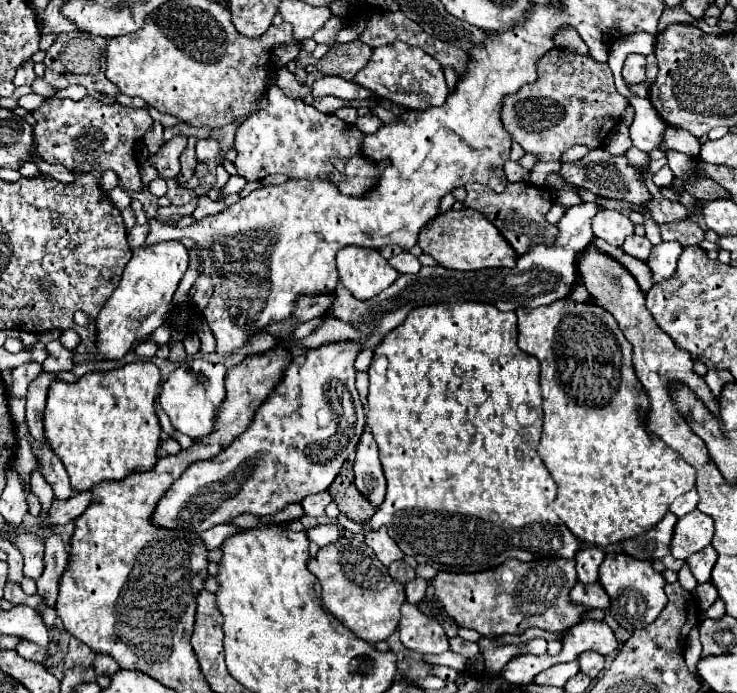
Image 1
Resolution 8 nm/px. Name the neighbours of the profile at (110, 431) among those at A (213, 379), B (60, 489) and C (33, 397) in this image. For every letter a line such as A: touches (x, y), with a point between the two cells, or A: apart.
A: touches (158, 391)
B: touches (63, 465)
C: touches (43, 412)

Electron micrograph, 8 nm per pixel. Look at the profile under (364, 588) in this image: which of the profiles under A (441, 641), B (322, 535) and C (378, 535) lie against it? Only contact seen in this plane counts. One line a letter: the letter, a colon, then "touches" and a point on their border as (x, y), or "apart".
A: touches (400, 614)
B: touches (331, 542)
C: touches (374, 554)

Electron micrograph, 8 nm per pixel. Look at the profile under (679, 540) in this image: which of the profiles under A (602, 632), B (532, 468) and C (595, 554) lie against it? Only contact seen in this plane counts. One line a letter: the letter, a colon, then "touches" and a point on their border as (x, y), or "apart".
A: apart
B: apart
C: apart

